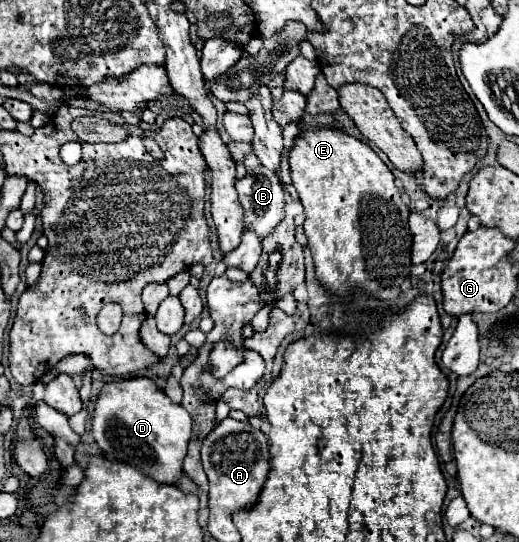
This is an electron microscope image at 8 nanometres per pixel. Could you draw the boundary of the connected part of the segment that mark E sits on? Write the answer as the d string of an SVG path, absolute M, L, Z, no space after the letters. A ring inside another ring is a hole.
M300 127L294 145L288 151L288 163L292 183L300 193L300 201L306 211L304 231L308 237L308 249L314 255L316 277L324 289L346 295L354 287L372 291L378 299L396 301L400 297L402 281L410 275L410 247L412 235L408 229L410 209L402 199L402 193L394 185L394 175L386 163L364 141L342 133L334 127Z

